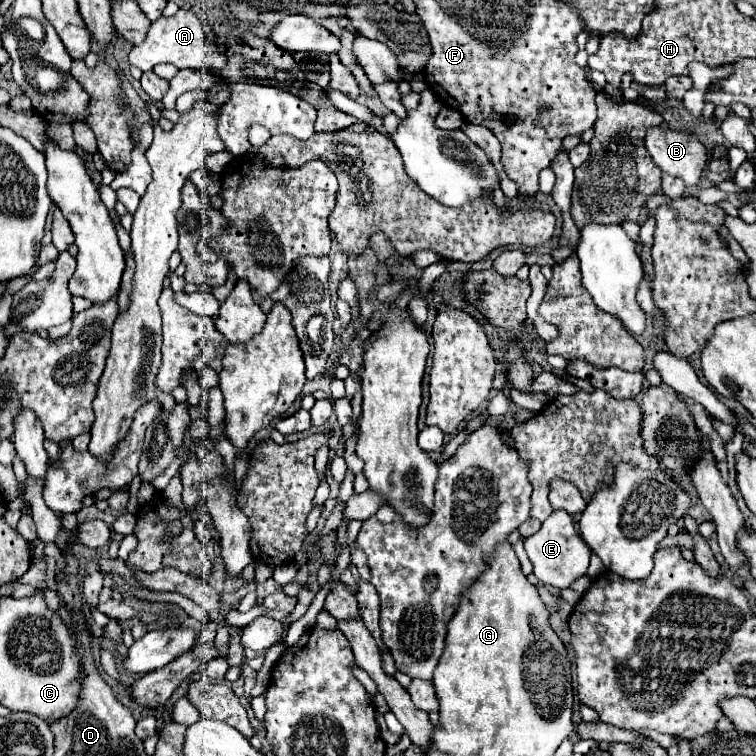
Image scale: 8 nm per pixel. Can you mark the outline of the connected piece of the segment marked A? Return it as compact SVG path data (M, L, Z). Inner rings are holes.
M180 9L174 17L160 17L152 23L152 27L146 33L146 39L140 45L134 45L130 51L130 65L140 67L146 71L146 65L158 65L158 63L172 63L176 67L192 67L192 69L224 69L226 67L226 55L210 43L212 31L192 13Z

